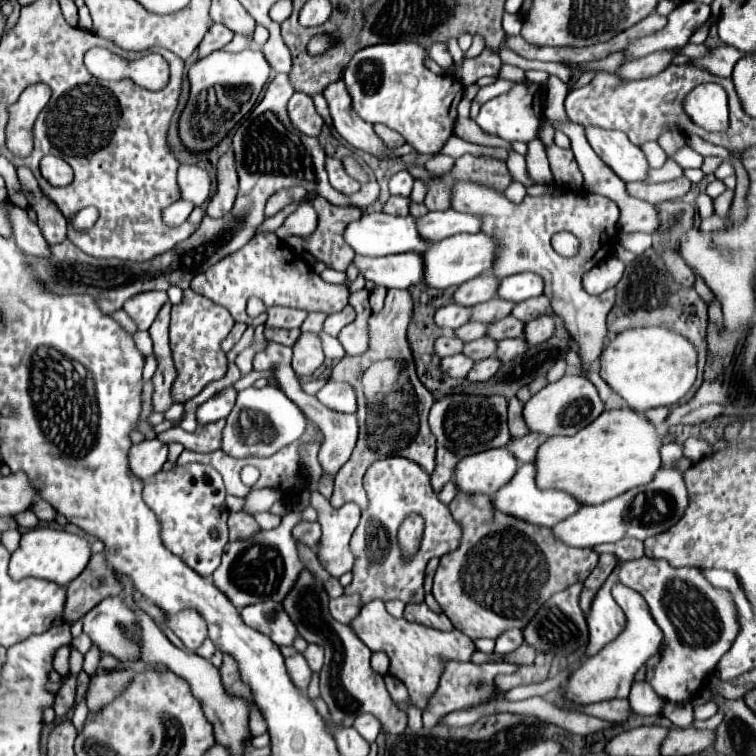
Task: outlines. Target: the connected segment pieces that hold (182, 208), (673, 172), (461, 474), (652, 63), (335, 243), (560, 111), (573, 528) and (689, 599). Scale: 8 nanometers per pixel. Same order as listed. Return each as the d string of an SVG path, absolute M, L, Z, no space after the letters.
M174 201L172 207L166 207L166 211L162 211L162 219L166 219L168 227L178 227L182 221L188 219L188 215L192 213L192 203L188 201Z
M666 159L666 163L660 169L650 169L650 175L646 177L646 183L656 183L656 181L670 181L676 177L682 177L682 167L674 163L674 159Z
M490 449L462 457L454 469L454 483L462 493L494 495L514 477L516 469L518 461L508 449Z
M658 51L658 53L650 53L642 59L636 59L636 61L630 61L630 63L624 63L616 73L622 77L622 79L644 79L644 77L652 77L652 75L658 75L660 71L664 71L672 59L676 57L676 51Z
M314 197L312 205L318 215L318 227L314 233L306 235L304 249L328 267L346 271L354 251L346 245L342 233L350 221L362 215L360 207L336 207L322 197Z
M550 75L544 81L544 115L554 123L568 123L564 109L564 99L568 95L568 85L562 83L556 75Z
M664 443L660 453L662 453L662 467L658 469L658 475L654 475L650 483L642 487L634 487L606 503L584 505L582 511L570 515L570 519L562 519L562 523L556 523L552 527L552 533L558 539L562 539L566 545L584 549L584 547L594 547L600 543L614 543L624 537L636 537L644 541L652 535L668 531L684 515L688 505L688 491L682 481L682 473L672 469L676 459L682 457L680 445Z
M630 559L620 563L620 581L644 595L656 625L664 633L662 649L646 663L646 679L666 701L690 701L704 685L720 657L738 637L738 611L732 593L714 587L696 567L670 567L662 559Z

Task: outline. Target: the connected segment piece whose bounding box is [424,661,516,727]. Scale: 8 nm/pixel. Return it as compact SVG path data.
M448 661L444 665L442 679L438 683L438 691L434 691L434 695L430 695L430 703L426 705L426 711L424 711L424 727L434 727L434 725L438 725L438 721L446 713L452 713L452 711L458 711L458 709L466 709L466 707L478 705L484 699L492 697L494 695L494 677L498 673L514 673L514 671L516 671L516 665L506 663L506 661L500 661L500 663L482 663L482 665L476 665L472 661L470 663Z

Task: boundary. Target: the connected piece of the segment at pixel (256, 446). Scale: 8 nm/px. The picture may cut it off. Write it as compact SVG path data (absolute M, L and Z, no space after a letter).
M266 385L264 389L248 387L238 393L232 413L226 417L226 427L222 431L222 451L230 457L270 457L282 447L296 441L306 431L306 417L286 395Z

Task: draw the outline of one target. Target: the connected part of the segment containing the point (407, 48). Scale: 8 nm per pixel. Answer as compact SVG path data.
M382 43L372 45L354 55L346 65L342 79L352 97L354 111L368 123L382 123L398 131L418 153L438 153L454 135L456 107L464 95L464 87L456 77L432 73L424 61L428 51L418 43Z

